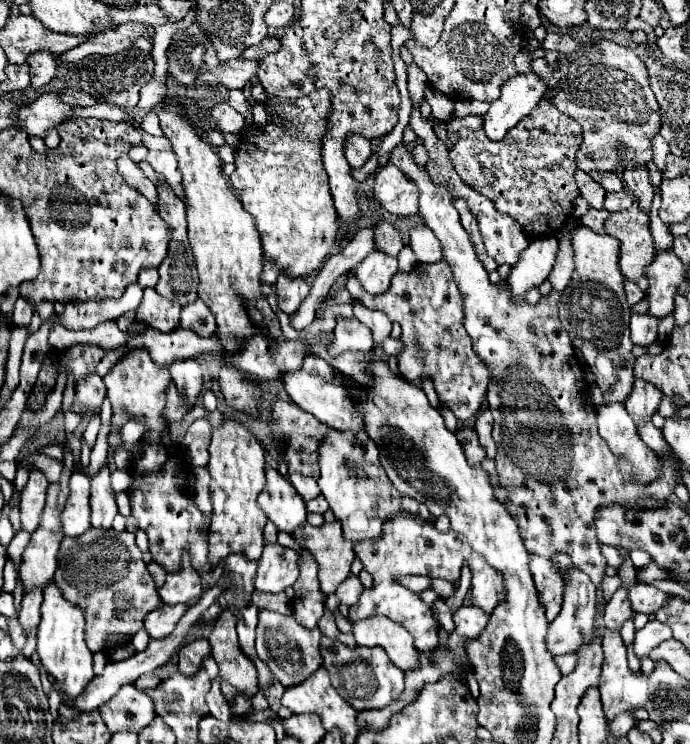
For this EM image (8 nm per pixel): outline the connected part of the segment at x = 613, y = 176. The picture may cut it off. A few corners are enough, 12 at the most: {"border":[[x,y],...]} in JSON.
{"border":[[615,171],[589,175],[607,191],[621,191],[623,179]]}

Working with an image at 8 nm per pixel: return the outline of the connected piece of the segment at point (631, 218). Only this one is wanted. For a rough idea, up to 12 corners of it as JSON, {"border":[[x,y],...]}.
{"border":[[611,213],[605,233],[621,243],[625,279],[647,291],[657,255],[647,213]]}

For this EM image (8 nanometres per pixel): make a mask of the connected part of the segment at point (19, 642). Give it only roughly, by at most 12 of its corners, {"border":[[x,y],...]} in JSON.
{"border":[[17,619],[9,621],[9,635],[21,651],[25,645],[25,633]]}

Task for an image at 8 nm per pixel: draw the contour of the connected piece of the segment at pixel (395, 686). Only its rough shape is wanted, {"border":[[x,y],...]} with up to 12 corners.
{"border":[[321,639],[331,685],[355,711],[393,703],[405,673],[379,647]]}

